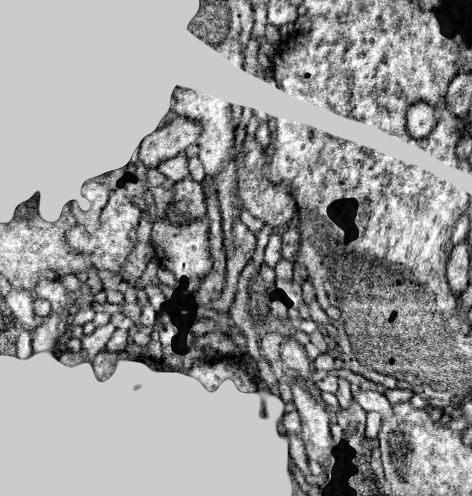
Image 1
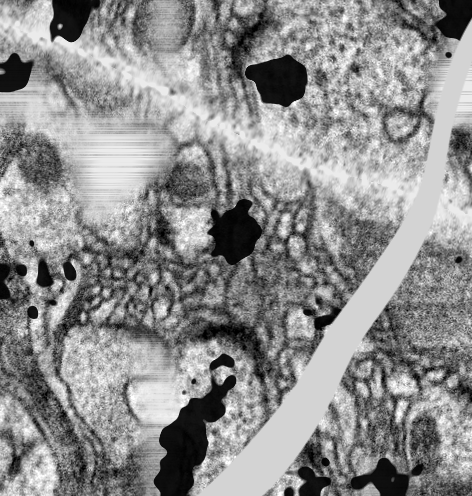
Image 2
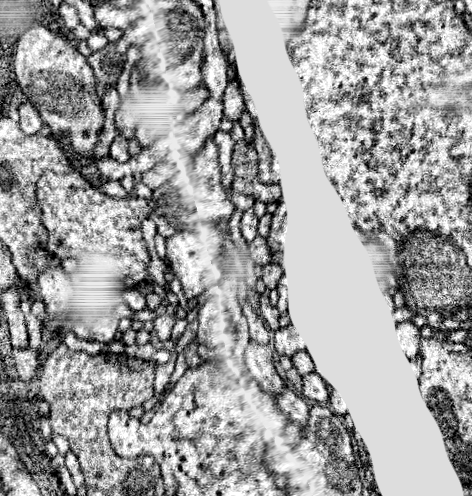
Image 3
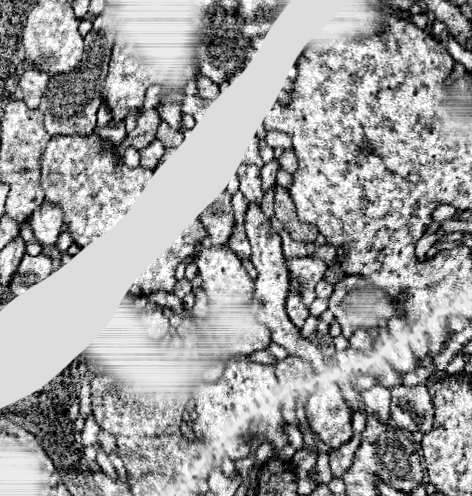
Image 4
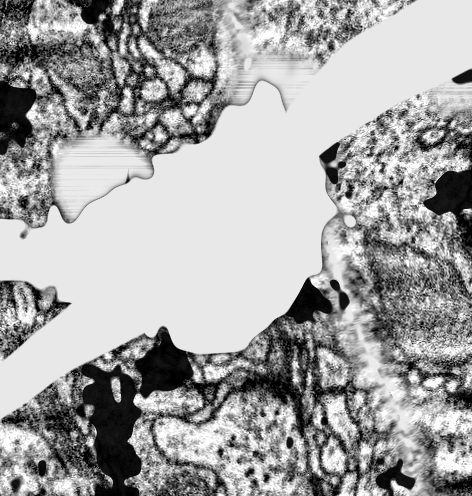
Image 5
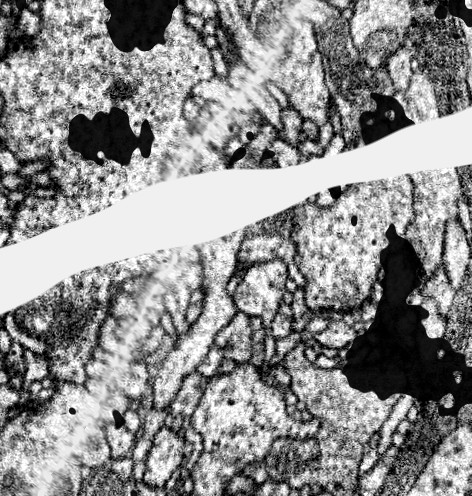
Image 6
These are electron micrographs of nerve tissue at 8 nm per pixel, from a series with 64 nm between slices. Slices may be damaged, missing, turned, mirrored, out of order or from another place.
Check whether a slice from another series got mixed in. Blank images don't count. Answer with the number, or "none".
none

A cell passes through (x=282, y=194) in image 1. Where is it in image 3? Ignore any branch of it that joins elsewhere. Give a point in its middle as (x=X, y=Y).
(x=245, y=160)

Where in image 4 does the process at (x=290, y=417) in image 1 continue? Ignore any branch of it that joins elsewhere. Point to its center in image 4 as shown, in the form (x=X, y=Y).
(x=329, y=418)

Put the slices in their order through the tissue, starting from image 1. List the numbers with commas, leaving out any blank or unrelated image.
1, 2, 5, 3, 6, 4

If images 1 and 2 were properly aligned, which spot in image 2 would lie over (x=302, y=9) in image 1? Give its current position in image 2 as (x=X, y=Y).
(x=269, y=2)

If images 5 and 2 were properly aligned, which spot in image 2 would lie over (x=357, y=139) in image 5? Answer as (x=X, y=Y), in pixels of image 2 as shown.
(x=330, y=125)

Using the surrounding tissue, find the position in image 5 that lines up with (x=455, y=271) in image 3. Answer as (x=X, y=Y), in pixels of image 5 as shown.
(x=452, y=315)

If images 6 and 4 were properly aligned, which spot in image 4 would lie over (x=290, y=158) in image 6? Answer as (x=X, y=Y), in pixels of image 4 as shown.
(x=142, y=150)

